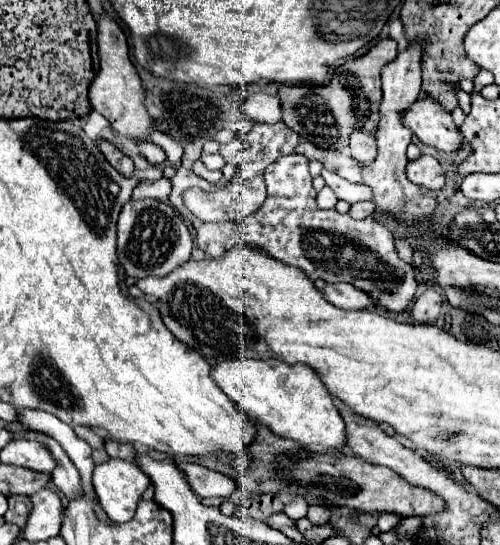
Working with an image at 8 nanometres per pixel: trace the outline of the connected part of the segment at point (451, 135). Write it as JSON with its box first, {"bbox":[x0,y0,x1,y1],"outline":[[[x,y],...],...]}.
{"bbox":[401,98,463,150],"outline":[[[427,98],[427,100],[415,100],[403,114],[401,122],[405,128],[413,130],[413,134],[429,146],[435,146],[437,150],[457,150],[463,140],[459,128],[453,124],[451,114],[445,112],[445,108]]]}

